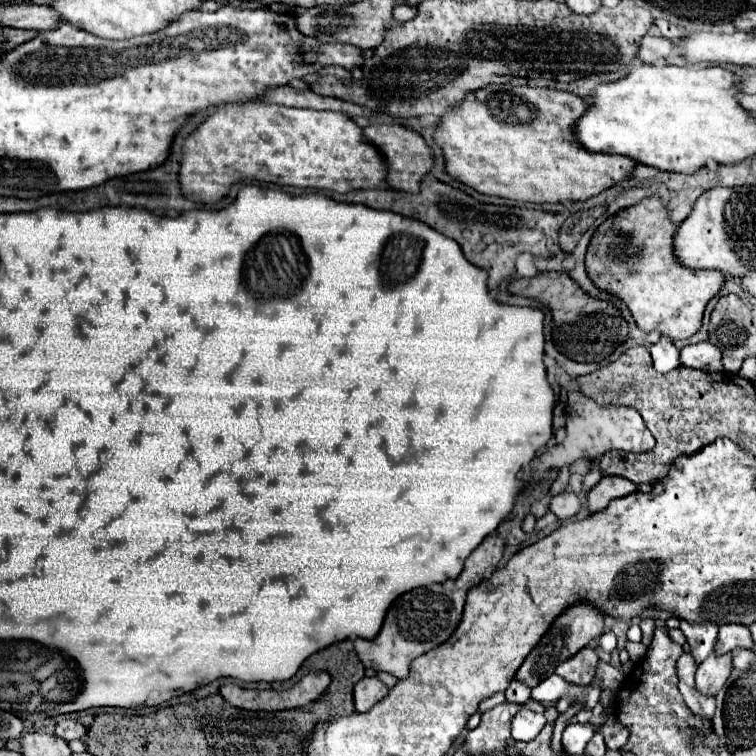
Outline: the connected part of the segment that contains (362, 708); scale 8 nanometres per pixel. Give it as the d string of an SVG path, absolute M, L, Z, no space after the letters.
M364 677L354 687L354 703L358 713L370 711L388 695L388 687L378 677Z

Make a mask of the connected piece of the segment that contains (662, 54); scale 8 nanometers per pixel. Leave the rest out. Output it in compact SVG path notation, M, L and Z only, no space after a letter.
M646 35L640 45L638 59L642 63L662 63L674 51L674 43L664 37L650 37Z

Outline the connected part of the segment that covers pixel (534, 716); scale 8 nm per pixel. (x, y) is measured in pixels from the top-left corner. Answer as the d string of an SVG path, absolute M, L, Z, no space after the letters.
M553 706L546 708L543 713L522 709L512 721L512 737L516 741L532 741L546 723L554 723L559 715Z

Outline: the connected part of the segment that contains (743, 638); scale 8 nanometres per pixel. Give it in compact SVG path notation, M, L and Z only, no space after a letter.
M720 625L720 633L716 639L716 647L714 653L716 655L724 655L728 651L732 651L734 647L742 647L742 649L752 649L752 637L746 625Z

